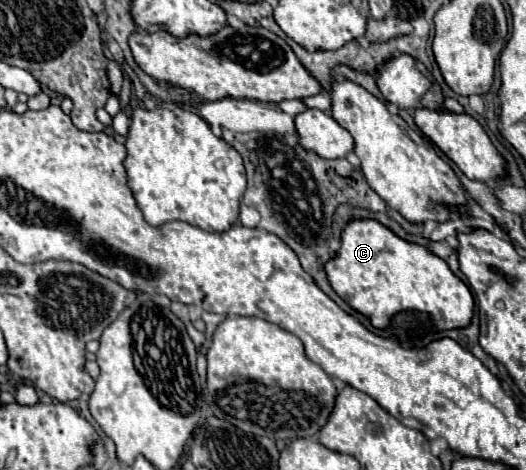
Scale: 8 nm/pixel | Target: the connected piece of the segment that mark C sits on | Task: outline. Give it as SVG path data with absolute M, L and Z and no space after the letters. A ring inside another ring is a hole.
M375 219L347 221L341 231L341 247L325 263L325 273L335 293L353 309L367 315L377 329L385 329L389 317L403 309L427 313L437 329L465 327L473 317L473 295L449 265L427 247L401 239Z

